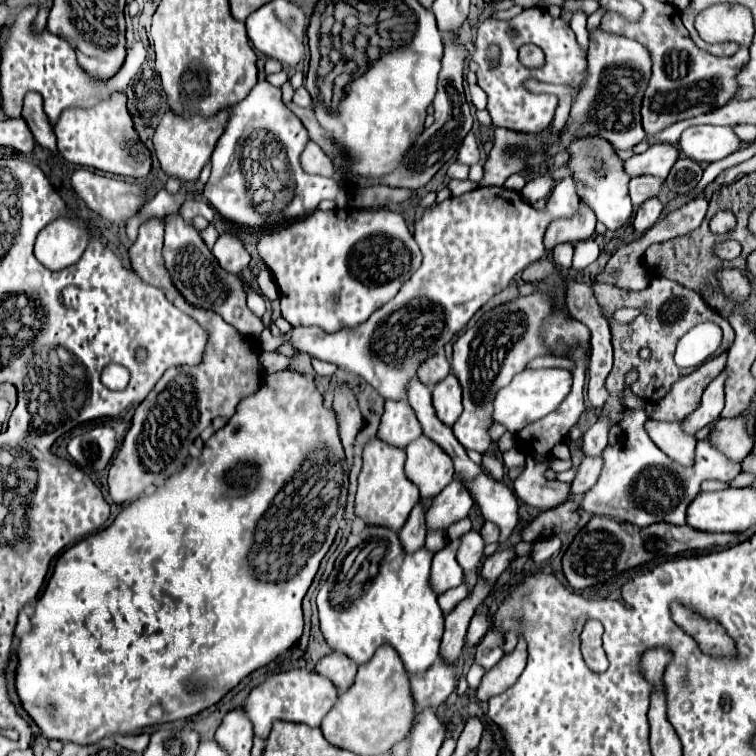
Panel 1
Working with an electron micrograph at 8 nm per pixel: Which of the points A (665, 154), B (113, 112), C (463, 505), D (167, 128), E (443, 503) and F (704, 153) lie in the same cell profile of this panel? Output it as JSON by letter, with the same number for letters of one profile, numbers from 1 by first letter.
{"A":1,"B":2,"C":3,"D":4,"E":3,"F":5}

